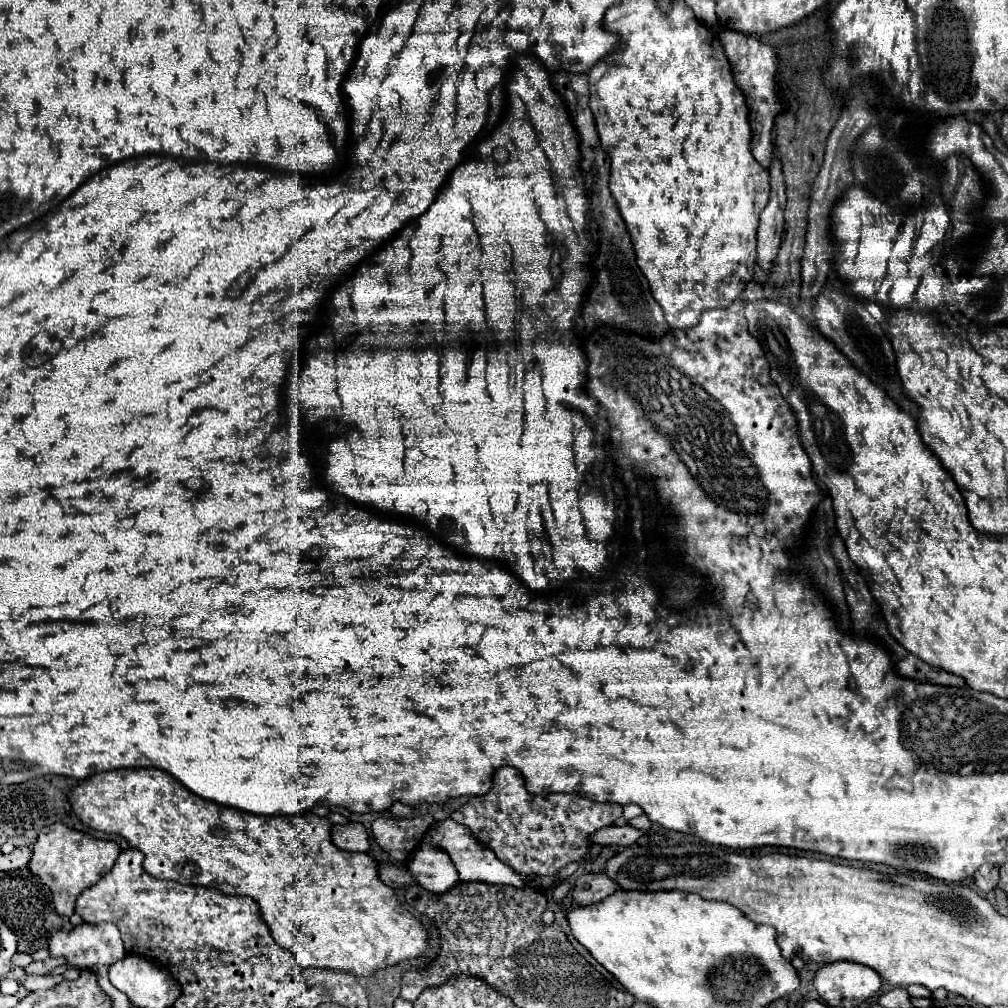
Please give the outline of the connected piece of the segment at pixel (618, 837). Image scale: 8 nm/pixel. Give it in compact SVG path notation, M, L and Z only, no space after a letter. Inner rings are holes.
M628 824L626 826L608 826L608 828L602 828L600 832L594 832L592 842L600 844L600 846L632 846L644 834L650 834L650 832L642 832Z

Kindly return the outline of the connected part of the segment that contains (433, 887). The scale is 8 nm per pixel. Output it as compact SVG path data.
M422 844L412 852L408 860L408 870L412 872L418 886L434 894L448 892L448 888L458 882L458 872L450 856L430 844Z

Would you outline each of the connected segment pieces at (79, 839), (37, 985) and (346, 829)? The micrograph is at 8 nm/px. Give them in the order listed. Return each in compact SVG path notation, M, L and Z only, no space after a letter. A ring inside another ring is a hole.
M58 822L58 824L50 824L40 830L34 842L34 850L32 850L28 868L52 890L56 912L62 916L72 916L76 898L86 888L94 886L114 866L118 854L120 854L120 846L116 842L92 838L88 834L76 832L68 828L66 824Z
M24 974L24 978L20 980L20 984L26 990L48 990L54 988L56 984L60 984L64 978L62 976L34 976L34 974Z
M358 822L350 824L334 824L332 826L332 842L346 852L366 852L368 850L368 834L366 828Z

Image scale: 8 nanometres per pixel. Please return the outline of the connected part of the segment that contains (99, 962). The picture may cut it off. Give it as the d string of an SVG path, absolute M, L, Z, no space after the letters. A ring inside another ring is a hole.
M80 924L76 928L72 928L70 932L58 930L52 938L50 938L50 956L60 958L64 956L68 960L68 964L78 966L78 968L90 968L90 966L112 966L116 960L124 958L124 944L120 940L120 932L116 928L116 924Z

